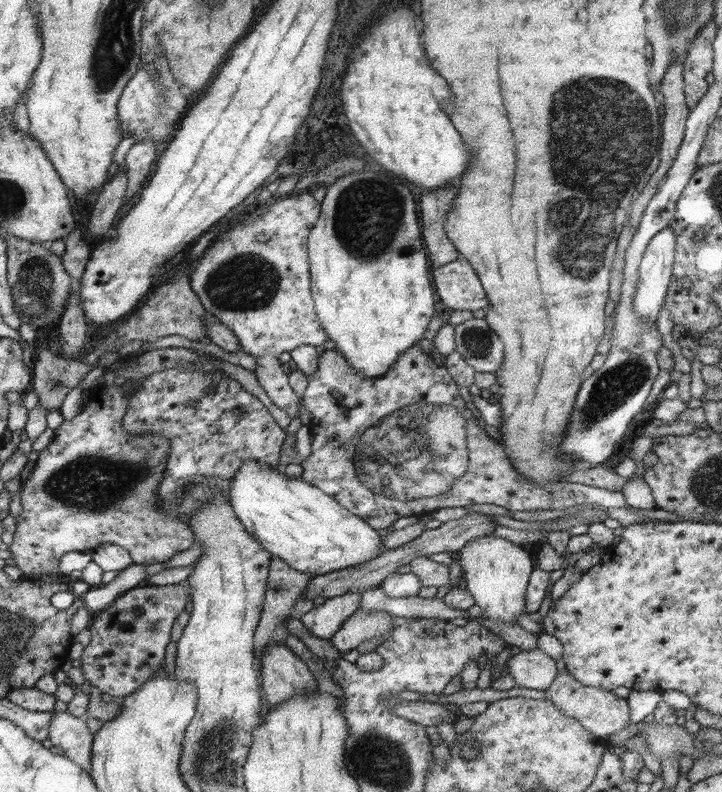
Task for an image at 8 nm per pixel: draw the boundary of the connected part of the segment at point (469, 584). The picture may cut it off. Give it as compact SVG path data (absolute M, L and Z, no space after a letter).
M494 533L470 540L458 553L463 570L462 577L466 583L465 588L474 597L475 604L480 606L482 615L495 621L517 624L514 617L526 613L525 592L531 572L535 569L532 556L529 556L519 544L496 536Z

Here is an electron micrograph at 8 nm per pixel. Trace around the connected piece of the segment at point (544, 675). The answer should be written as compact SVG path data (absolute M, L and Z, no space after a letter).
M521 650L507 660L507 672L515 678L516 686L546 690L556 678L556 660L543 650Z

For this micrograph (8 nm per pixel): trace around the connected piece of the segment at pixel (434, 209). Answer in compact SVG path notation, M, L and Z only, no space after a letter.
M448 183L420 196L425 243L435 268L461 258L456 245L445 231L446 217L459 190L456 186L458 184Z

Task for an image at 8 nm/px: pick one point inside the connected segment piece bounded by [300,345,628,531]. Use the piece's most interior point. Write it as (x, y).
(387, 447)

